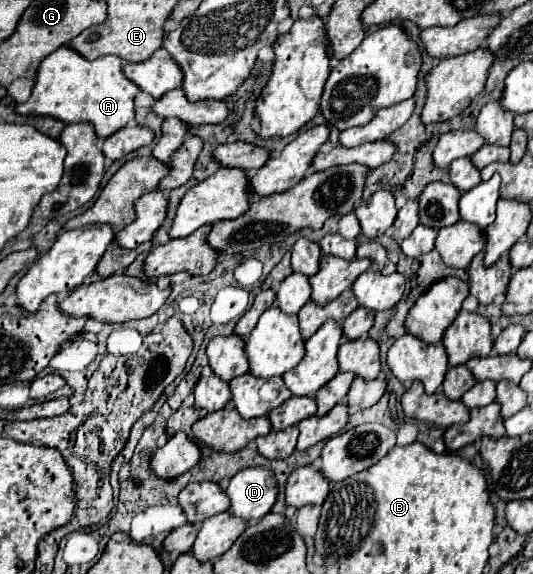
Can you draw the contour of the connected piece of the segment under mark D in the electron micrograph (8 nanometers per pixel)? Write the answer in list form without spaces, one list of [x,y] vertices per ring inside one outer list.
[[[248,467],[230,479],[226,493],[232,501],[230,513],[254,523],[270,513],[278,497],[278,483],[270,469]]]

